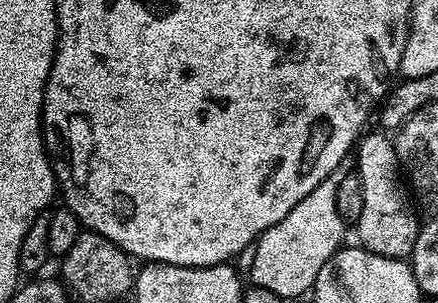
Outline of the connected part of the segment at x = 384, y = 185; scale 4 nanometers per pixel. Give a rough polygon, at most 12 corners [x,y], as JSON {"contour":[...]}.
{"contour":[[363,133],[357,241],[406,260],[420,218],[393,141]]}

